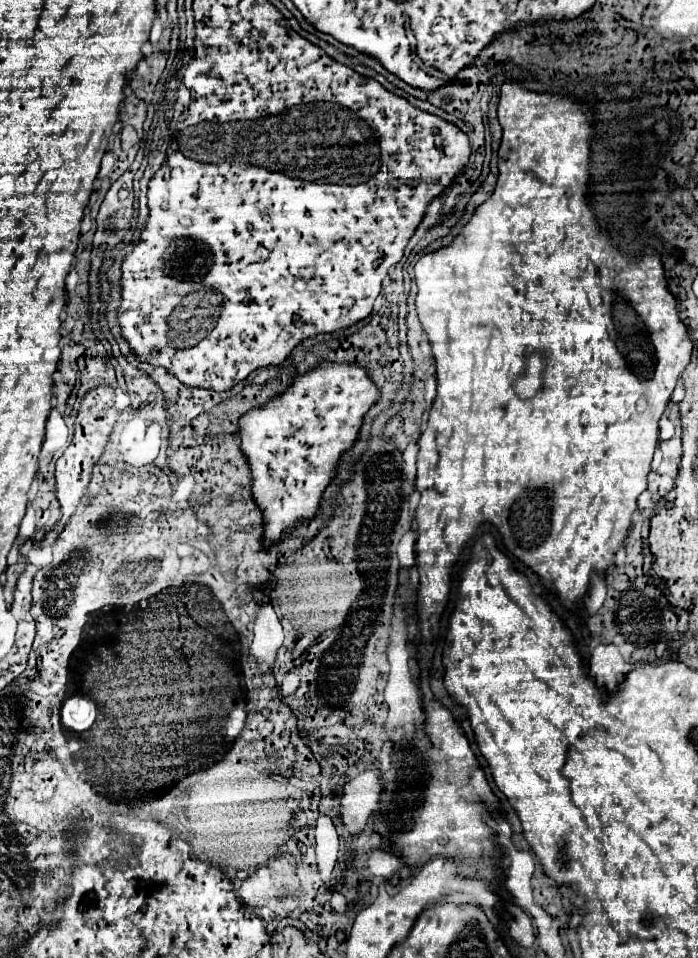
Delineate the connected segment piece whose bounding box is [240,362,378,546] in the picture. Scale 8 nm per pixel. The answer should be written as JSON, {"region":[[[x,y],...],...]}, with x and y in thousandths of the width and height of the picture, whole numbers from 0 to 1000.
{"region":[[[461,380],[436,392],[424,395],[407,411],[375,426],[361,426],[344,436],[347,472],[361,491],[361,518],[378,534],[378,568],[393,568],[404,562],[404,553],[418,551],[433,541],[447,541],[456,534],[458,518],[479,497],[479,486],[493,470],[499,470],[519,445],[527,426],[542,418],[542,405],[533,401],[521,384],[510,380]]]}

